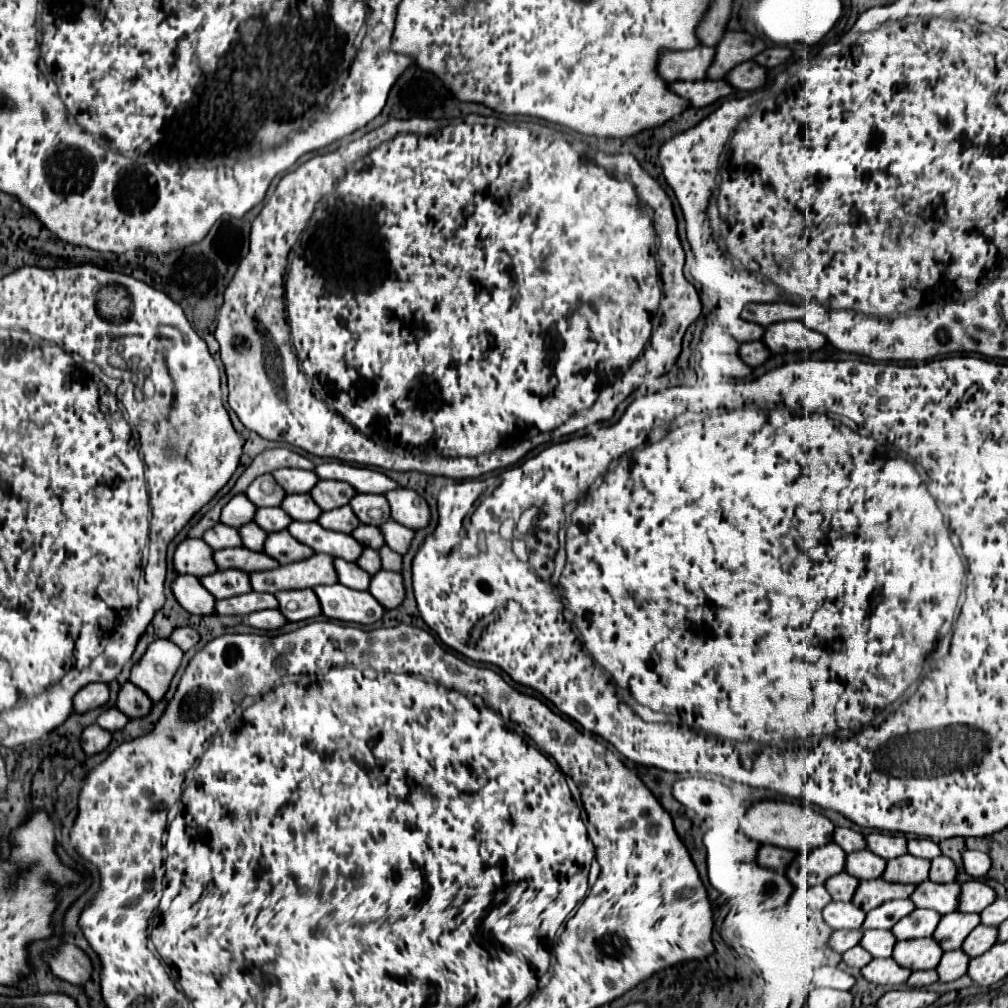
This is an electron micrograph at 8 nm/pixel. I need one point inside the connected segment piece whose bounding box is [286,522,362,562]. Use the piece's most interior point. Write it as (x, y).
(312, 534)

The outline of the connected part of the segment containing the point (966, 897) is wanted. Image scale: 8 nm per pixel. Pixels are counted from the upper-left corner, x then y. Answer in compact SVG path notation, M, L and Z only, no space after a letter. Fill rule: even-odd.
M968 880L960 888L960 912L982 912L996 898L994 890L978 880Z

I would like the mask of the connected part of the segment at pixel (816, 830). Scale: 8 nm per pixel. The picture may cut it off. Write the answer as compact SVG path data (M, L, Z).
M762 800L762 802L752 804L746 810L744 818L738 824L738 830L758 844L772 844L772 846L786 848L786 850L808 852L808 850L814 850L818 846L832 842L834 824L826 816L822 816L802 804L782 802L782 800Z

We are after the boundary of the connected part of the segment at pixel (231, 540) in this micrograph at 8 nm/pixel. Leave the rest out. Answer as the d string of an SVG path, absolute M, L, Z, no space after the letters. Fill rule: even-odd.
M216 524L212 530L206 530L202 540L212 548L212 550L222 550L222 548L232 548L232 546L242 546L238 530L226 524Z

